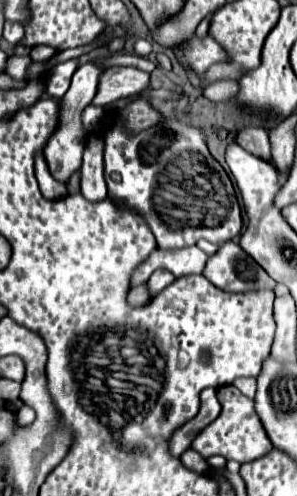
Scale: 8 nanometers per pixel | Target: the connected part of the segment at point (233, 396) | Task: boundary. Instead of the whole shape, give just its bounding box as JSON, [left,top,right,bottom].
[192,384,274,464]

